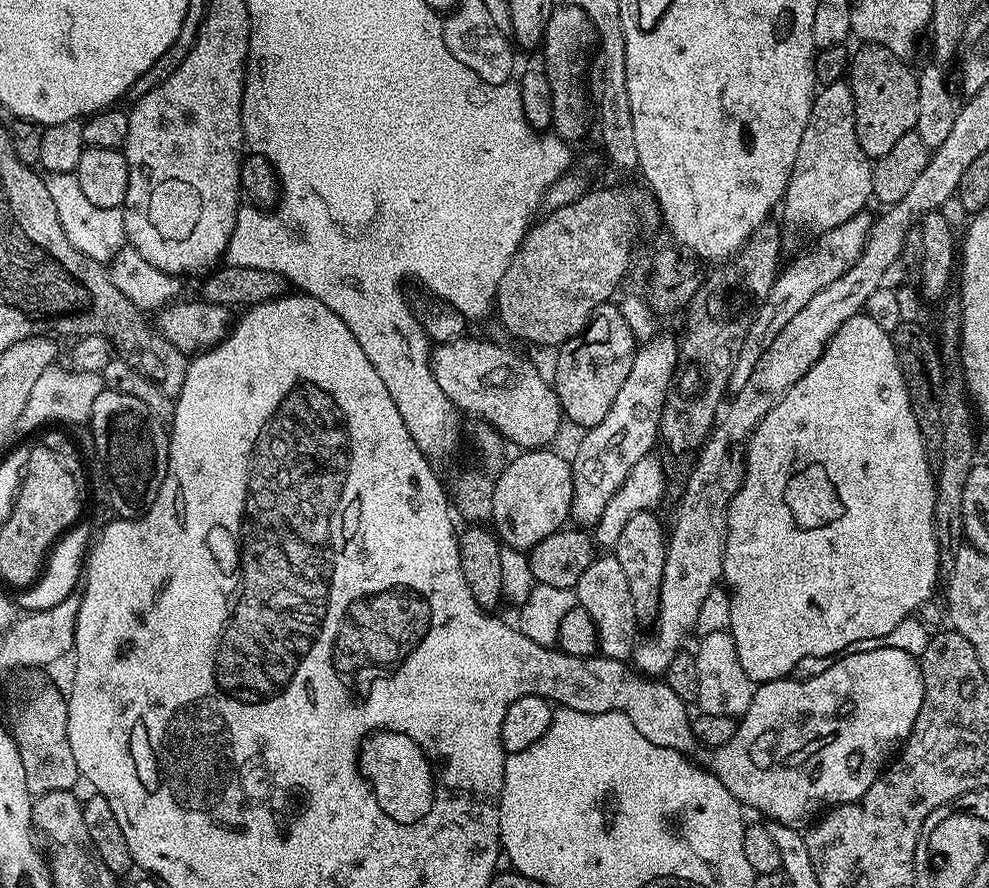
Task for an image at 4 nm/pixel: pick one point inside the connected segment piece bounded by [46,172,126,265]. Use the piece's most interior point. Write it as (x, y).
(99, 232)

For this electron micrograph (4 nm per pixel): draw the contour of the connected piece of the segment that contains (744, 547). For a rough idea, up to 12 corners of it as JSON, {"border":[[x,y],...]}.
{"border":[[861,314],[752,431],[728,628],[753,685],[891,636],[937,477]]}

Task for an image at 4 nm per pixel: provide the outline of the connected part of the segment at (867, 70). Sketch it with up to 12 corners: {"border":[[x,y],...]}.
{"border":[[881,44],[855,53],[858,144],[885,156],[918,118],[917,73]]}

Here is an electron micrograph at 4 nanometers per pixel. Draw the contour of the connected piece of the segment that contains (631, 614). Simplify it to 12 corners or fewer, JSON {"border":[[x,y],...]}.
{"border":[[614,554],[586,566],[574,600],[601,656],[627,661],[638,621]]}

